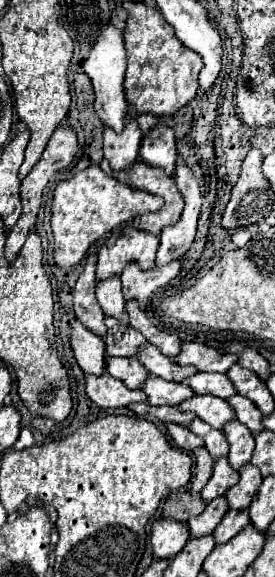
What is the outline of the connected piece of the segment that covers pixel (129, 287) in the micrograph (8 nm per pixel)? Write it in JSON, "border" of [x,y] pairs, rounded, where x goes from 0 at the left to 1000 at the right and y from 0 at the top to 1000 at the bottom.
{"border":[[[655,451],[640,454],[611,454],[596,461],[560,461],[545,468],[509,468],[509,461],[495,461],[495,454],[473,454],[451,471],[436,475],[444,482],[444,506],[458,520],[502,520],[502,527],[516,534],[531,534],[538,516],[553,513],[560,499],[575,496],[604,496],[625,482],[640,482],[655,475]]]}

